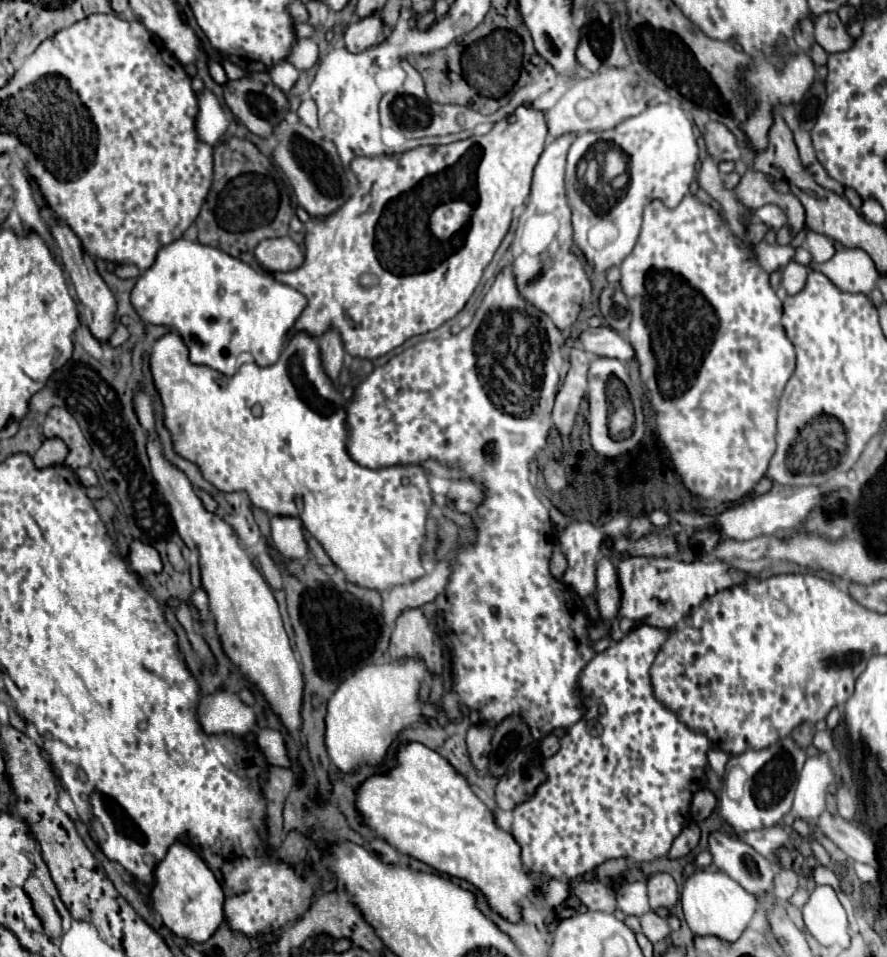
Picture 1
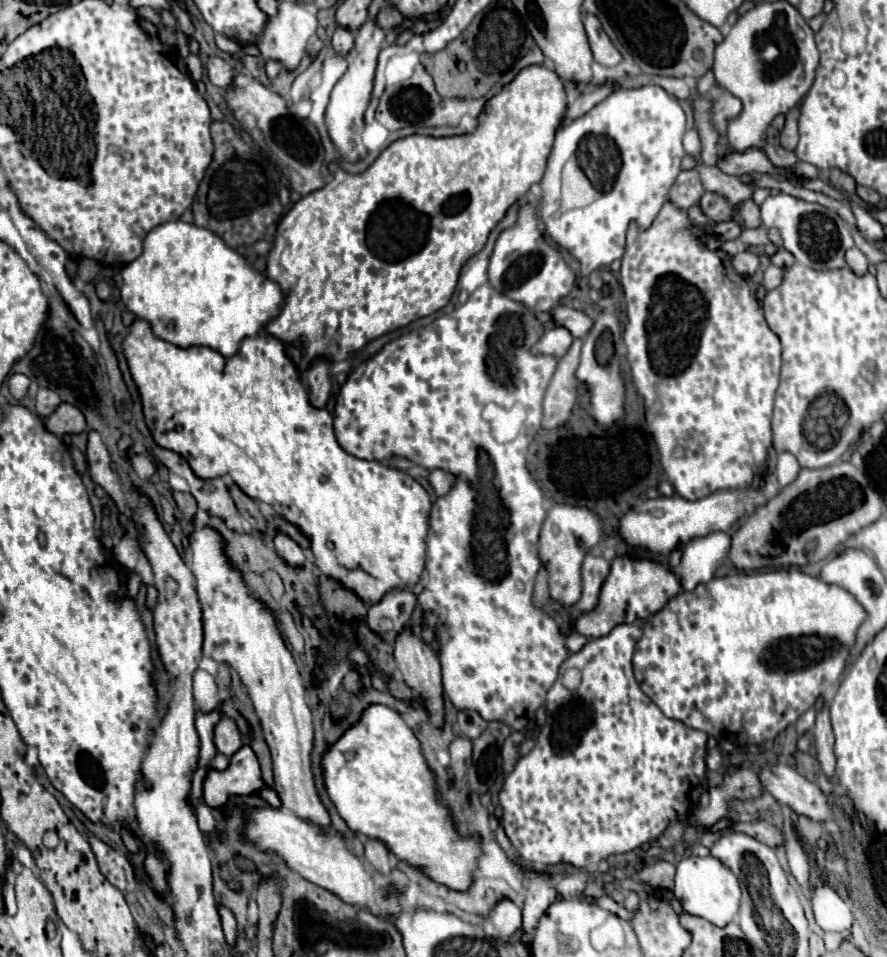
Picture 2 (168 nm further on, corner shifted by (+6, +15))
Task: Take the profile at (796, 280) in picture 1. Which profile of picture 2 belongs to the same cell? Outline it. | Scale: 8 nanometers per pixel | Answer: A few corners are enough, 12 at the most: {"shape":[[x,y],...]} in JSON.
{"shape":[[771,264],[763,274],[765,290],[781,284],[783,268]]}

